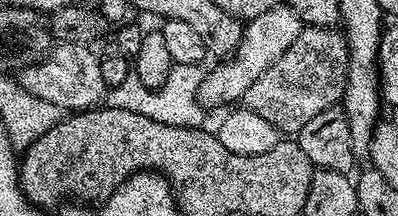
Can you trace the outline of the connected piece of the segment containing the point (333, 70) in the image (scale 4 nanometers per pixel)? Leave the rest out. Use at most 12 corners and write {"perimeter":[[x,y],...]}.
{"perimeter":[[304,26],[243,103],[281,134],[343,97],[348,40]]}

